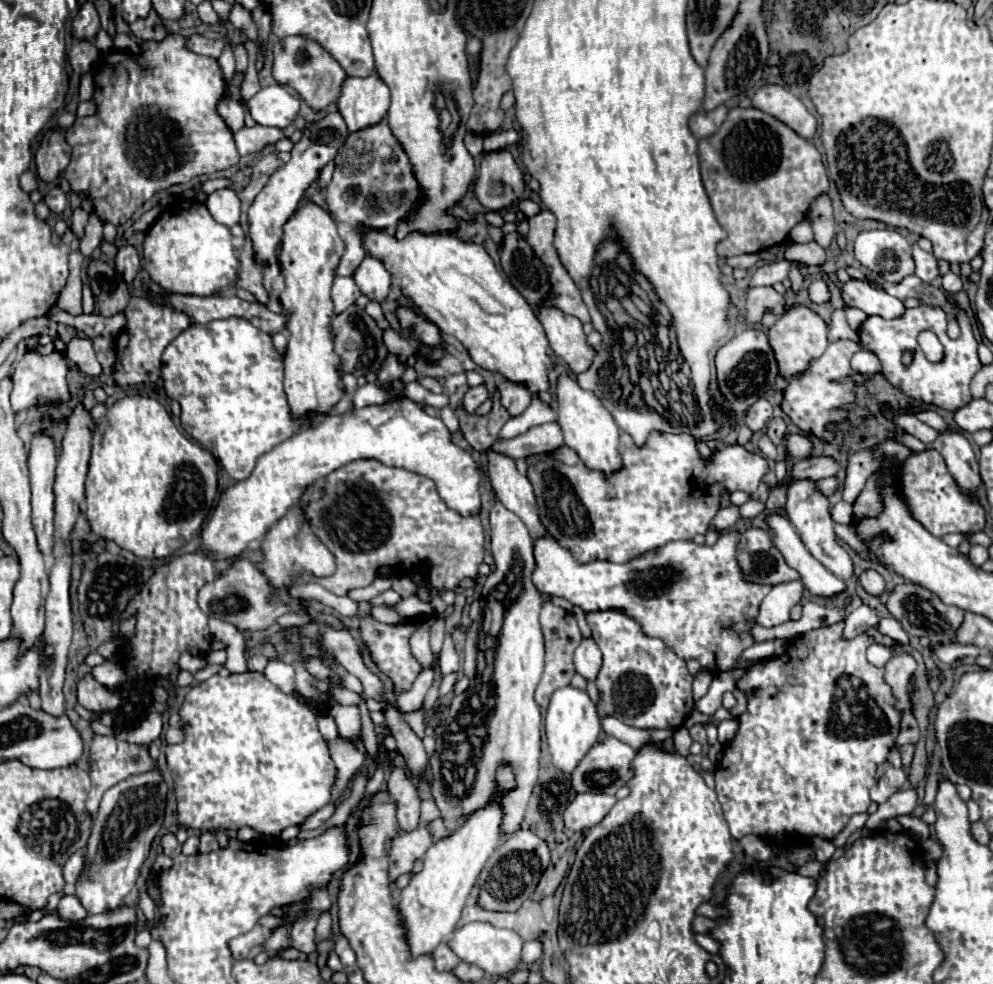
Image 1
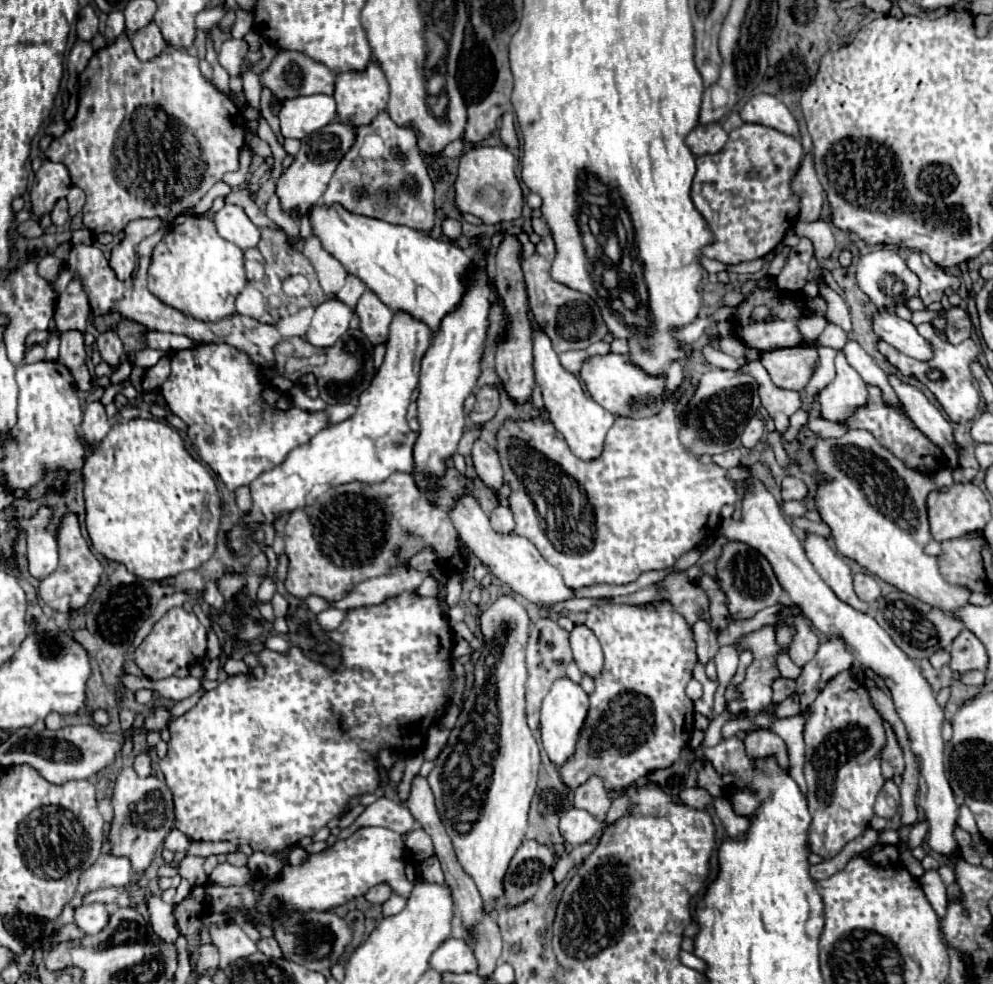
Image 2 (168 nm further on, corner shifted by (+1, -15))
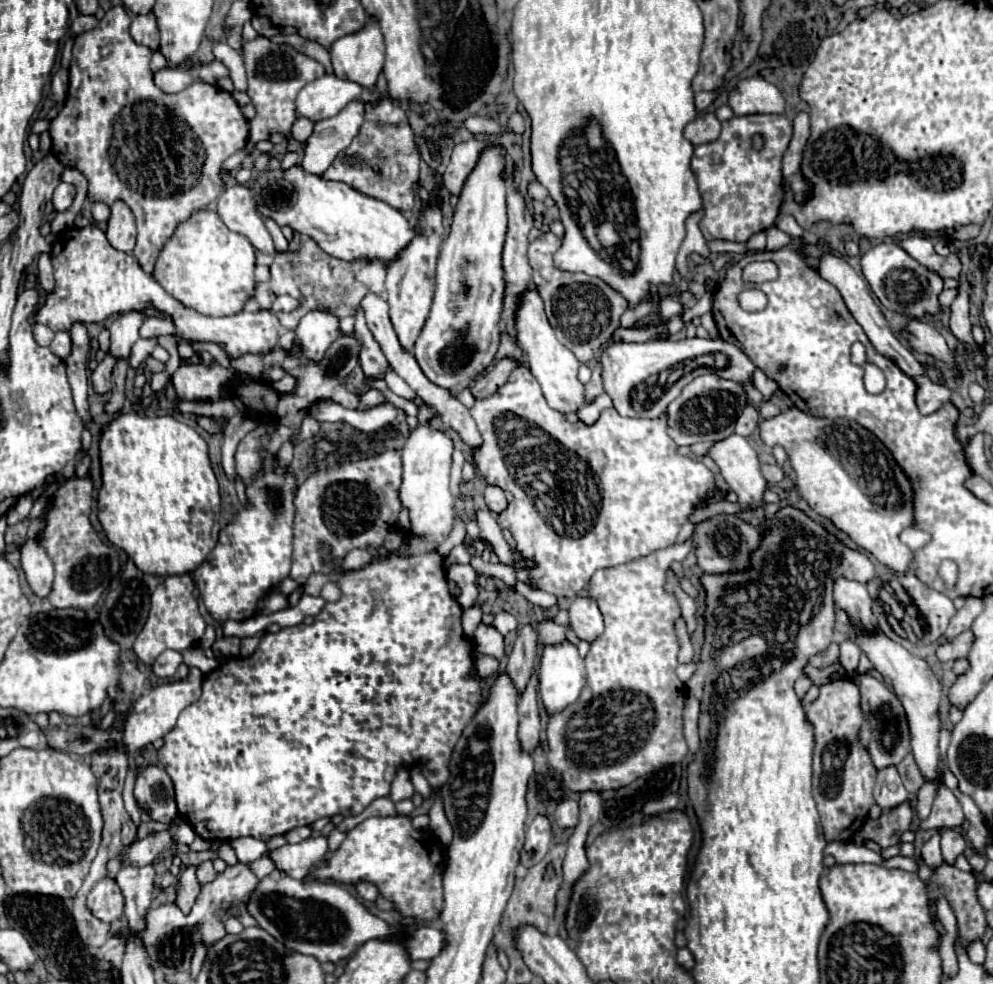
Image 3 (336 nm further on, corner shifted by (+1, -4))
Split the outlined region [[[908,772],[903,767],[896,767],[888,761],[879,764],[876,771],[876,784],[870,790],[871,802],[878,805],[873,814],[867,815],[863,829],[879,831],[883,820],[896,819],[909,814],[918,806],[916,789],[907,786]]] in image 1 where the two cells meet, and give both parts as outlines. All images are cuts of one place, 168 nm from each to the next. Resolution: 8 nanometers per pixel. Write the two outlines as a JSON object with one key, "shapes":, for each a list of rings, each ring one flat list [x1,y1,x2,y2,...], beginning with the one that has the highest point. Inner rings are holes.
{"shapes":[[[888,761,879,764,876,771,876,784,870,790,871,802,883,804,894,792,906,788,908,772,903,767,896,767]],[[911,786,894,792,886,802,878,805,878,809,873,814,867,815,867,820,863,829,879,831,880,823,883,820,896,819,897,816,909,814,918,806,918,794]]]}

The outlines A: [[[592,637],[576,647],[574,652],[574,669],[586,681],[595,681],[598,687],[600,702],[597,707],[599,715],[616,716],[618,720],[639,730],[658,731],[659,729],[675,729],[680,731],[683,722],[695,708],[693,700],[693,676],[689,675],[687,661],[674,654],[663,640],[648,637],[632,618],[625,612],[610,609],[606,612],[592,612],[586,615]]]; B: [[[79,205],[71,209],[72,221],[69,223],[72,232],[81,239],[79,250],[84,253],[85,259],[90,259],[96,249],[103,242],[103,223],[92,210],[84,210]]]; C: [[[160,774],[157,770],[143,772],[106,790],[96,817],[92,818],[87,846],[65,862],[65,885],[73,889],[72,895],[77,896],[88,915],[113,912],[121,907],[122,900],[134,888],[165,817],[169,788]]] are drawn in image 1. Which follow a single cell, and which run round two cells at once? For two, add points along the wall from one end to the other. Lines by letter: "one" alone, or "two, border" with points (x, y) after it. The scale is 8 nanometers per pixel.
A: two, border (591, 638), (595, 641), (602, 656), (602, 662), (595, 681)
B: two, border (90, 210), (86, 225), (81, 239)
C: two, border (84, 850), (83, 872), (74, 883), (73, 889)

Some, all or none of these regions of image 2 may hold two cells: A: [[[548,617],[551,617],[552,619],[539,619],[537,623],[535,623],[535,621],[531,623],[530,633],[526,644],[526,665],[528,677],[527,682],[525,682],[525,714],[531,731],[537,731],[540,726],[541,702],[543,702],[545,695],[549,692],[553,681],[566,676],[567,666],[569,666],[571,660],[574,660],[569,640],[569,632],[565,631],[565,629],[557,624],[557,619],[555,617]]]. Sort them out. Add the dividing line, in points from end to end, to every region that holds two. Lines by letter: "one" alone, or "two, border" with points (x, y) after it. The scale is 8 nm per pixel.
A: one

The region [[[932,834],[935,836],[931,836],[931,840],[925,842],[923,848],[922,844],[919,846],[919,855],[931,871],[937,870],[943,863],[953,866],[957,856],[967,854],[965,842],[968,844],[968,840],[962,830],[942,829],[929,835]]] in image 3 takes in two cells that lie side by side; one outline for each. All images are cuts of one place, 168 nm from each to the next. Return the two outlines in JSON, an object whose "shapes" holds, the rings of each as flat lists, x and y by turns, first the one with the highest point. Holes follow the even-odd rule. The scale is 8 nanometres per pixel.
{"shapes":[[[942,829,940,831,940,848,944,863,949,866,955,865,957,856,967,854,965,842,968,840,965,833,960,829]],[[935,831,929,835,932,834,935,834,935,836,931,836,931,840,925,842,923,848,922,844,919,846,919,855,923,858,923,862,927,864,930,870,934,871,943,865,944,860,940,848,940,832]]]}

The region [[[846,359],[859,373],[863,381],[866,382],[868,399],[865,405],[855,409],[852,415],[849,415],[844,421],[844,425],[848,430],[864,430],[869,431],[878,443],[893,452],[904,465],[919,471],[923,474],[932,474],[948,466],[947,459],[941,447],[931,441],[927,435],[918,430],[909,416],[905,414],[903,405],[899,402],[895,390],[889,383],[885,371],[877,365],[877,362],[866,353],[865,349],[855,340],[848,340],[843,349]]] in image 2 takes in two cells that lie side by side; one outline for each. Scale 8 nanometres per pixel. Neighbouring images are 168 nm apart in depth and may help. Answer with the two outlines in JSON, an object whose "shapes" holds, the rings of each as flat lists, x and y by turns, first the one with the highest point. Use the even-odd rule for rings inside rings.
{"shapes":[[[848,340,843,353,846,355,849,365,859,373,866,384,881,388,887,404,903,409,903,405,901,405,895,390,891,387,885,371,877,365,877,362,866,353,865,349,857,341]],[[866,384,868,399,865,405,855,409,844,421,848,430,869,431,878,443,893,452,904,465,923,474,932,474,948,466,941,447,931,441,927,435,918,430,902,408,891,406,885,401,880,387]]]}

